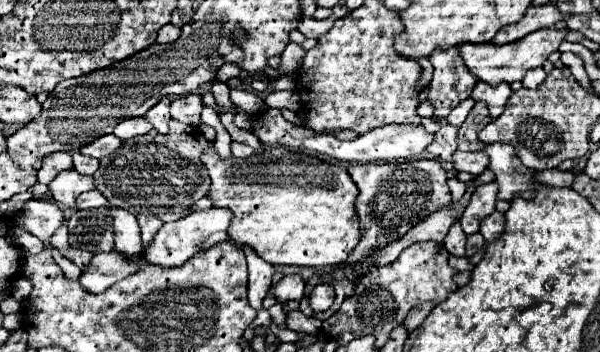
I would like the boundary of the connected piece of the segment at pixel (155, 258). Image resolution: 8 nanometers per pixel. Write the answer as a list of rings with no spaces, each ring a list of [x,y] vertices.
[[[208,208],[208,210],[202,210],[202,212],[194,212],[194,214],[186,216],[186,218],[180,218],[176,222],[168,222],[168,224],[164,224],[156,232],[156,236],[152,238],[150,246],[146,246],[146,250],[144,250],[146,262],[148,264],[162,266],[162,268],[182,266],[196,252],[206,250],[206,248],[210,248],[210,246],[226,240],[230,220],[232,220],[230,210],[224,210],[224,208]]]

